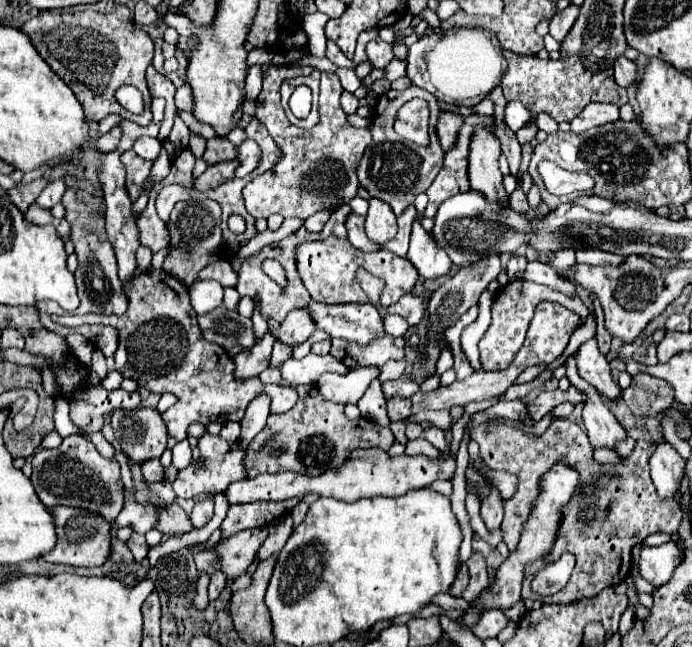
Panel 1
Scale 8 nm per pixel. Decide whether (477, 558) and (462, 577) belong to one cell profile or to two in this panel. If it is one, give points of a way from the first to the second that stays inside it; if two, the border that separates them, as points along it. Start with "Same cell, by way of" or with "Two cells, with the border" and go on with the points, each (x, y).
Two cells, with the border (459, 596), (460, 594), (462, 594), (462, 592), (464, 592), (466, 586), (468, 586), (470, 581), (469, 566), (466, 563)

